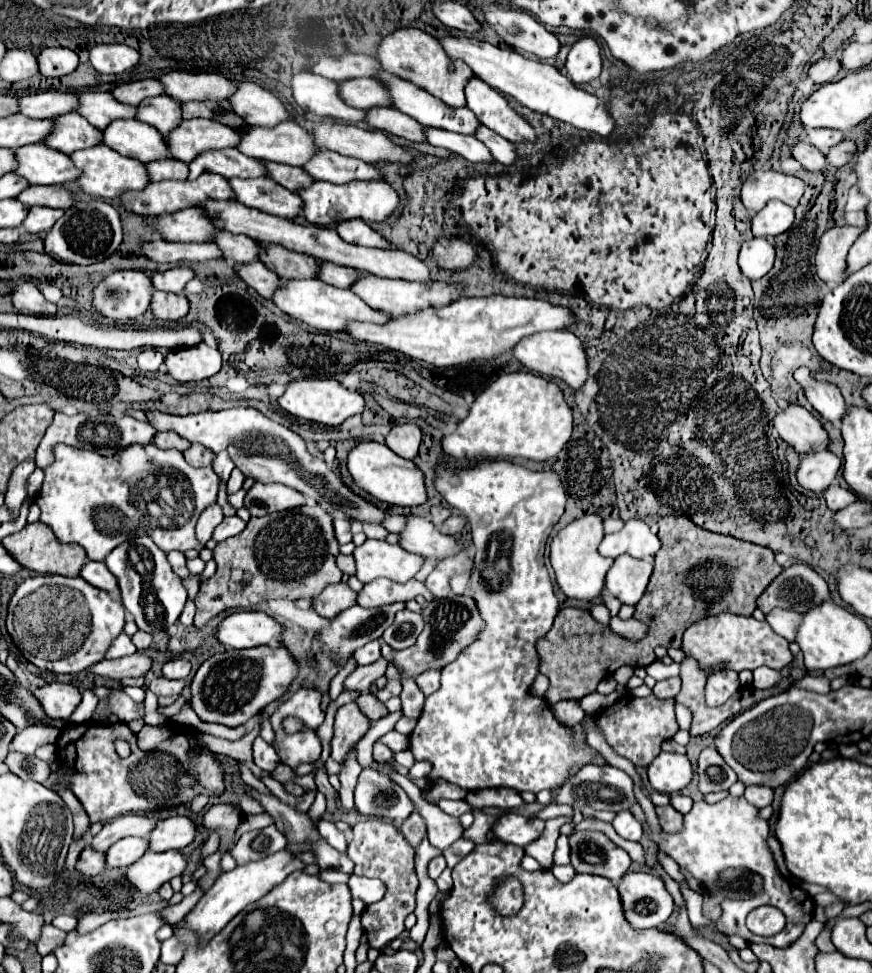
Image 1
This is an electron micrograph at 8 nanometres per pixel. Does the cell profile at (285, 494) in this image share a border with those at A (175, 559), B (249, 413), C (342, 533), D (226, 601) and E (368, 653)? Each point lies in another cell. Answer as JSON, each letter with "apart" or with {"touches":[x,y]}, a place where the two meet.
{"A":"apart","B":{"touches":[287,485]},"C":"apart","D":{"touches":[280,510]},"E":"apart"}

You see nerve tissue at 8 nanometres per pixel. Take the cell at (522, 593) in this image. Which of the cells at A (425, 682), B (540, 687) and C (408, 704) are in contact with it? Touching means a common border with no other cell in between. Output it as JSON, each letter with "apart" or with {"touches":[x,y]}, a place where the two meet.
{"A":{"touches":[439,685]},"B":{"touches":[530,687]},"C":{"touches":[422,707]}}

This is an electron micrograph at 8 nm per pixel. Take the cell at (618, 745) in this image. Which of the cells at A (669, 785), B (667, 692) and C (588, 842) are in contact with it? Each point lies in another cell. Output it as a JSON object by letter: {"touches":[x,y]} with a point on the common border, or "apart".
{"A":{"touches":[654,758]},"B":{"touches":[660,697]},"C":"apart"}

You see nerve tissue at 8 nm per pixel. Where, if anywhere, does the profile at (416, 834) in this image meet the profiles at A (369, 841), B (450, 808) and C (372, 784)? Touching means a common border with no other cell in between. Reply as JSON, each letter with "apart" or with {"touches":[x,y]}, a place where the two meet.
{"A":{"touches":[405,838]},"B":"apart","C":{"touches":[406,818]}}

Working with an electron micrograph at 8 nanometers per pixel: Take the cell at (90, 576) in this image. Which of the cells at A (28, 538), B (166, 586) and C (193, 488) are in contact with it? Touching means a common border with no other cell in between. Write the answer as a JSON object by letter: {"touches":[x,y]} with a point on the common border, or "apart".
{"A":{"touches":[82,567]},"B":{"touches":[116,578]},"C":{"touches":[95,560]}}

